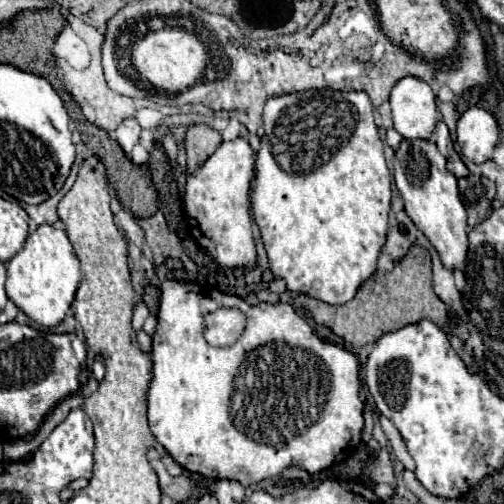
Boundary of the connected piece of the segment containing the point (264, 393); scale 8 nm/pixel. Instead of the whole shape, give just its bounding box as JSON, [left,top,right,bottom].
[147,281,365,487]

